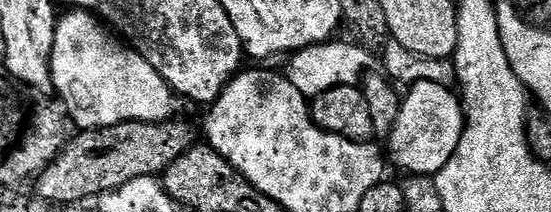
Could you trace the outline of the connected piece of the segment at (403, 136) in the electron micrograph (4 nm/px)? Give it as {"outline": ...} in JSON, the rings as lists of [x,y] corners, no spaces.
{"outline":[[[416,82],[410,90],[411,98],[402,99],[401,113],[397,116],[390,139],[395,166],[399,170],[411,170],[407,172],[437,172],[445,168],[451,154],[457,152],[465,125],[465,110],[460,95],[437,82]]]}

